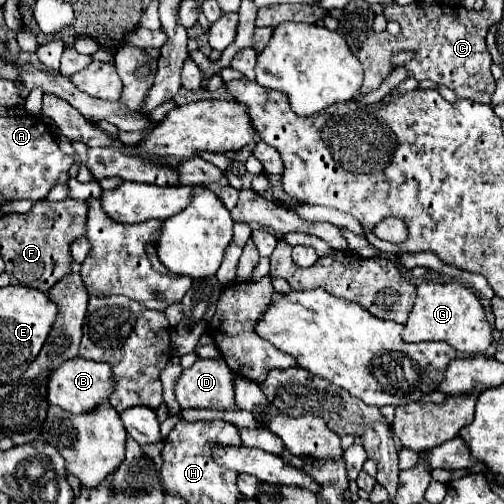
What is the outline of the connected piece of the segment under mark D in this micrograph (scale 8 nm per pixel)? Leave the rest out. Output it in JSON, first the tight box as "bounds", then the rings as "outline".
{"bounds":[173,359,235,409],"outline":[[[197,359],[189,369],[183,369],[173,391],[181,409],[233,409],[235,373],[223,359]]]}

